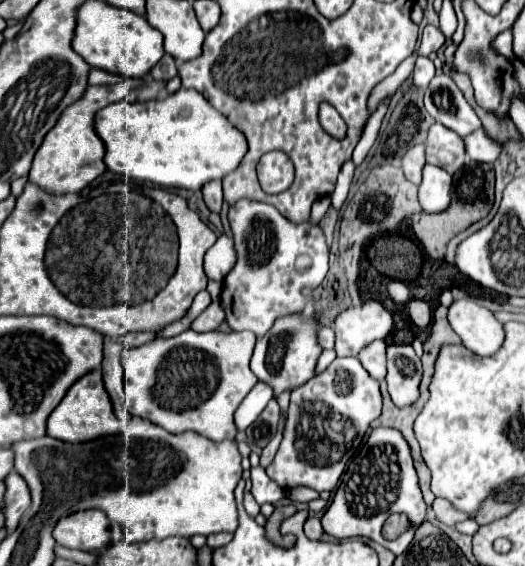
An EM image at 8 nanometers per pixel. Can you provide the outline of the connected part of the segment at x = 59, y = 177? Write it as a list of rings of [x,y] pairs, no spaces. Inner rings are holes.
[[[124,81],[118,85],[102,85],[102,87],[88,85],[84,95],[76,103],[66,107],[66,111],[62,111],[62,115],[58,117],[56,125],[46,133],[42,145],[34,155],[28,181],[40,185],[50,193],[64,193],[64,191],[78,193],[88,183],[92,183],[98,175],[102,175],[106,171],[104,143],[94,131],[94,115],[110,103],[124,101],[130,91],[132,91],[130,81]]]

